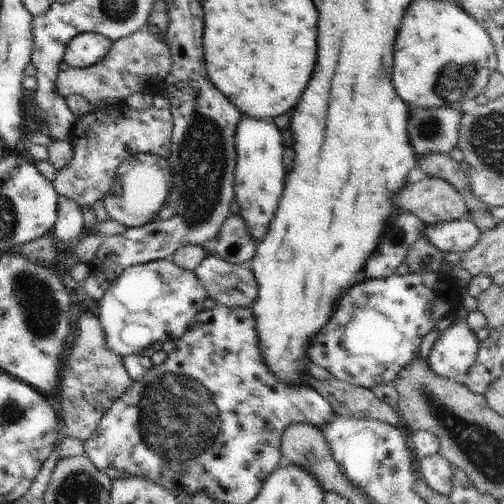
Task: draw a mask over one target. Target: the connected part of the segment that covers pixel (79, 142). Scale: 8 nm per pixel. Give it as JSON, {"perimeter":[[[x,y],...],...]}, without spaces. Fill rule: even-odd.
{"perimeter":[[[124,100],[109,105],[100,102],[90,112],[76,119],[70,141],[73,146],[72,160],[64,169],[57,171],[53,181],[59,195],[71,198],[83,210],[92,209],[110,192],[116,182],[116,169],[129,156],[148,153],[167,159],[171,151],[173,116],[168,109],[133,109]]]}

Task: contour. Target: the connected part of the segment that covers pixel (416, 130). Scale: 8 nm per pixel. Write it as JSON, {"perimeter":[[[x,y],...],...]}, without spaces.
{"perimeter":[[[420,108],[408,120],[408,134],[417,158],[426,154],[449,154],[460,136],[460,109]]]}

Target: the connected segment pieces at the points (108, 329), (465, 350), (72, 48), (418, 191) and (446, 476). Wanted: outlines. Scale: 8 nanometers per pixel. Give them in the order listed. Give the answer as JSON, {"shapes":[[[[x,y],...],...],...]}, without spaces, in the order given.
{"shapes":[[[[168,259],[129,267],[100,301],[98,320],[104,328],[104,344],[120,358],[141,353],[158,342],[180,340],[196,314],[200,314],[208,292],[193,271],[179,268]]],[[[453,318],[452,325],[440,333],[429,355],[432,371],[446,379],[463,379],[476,362],[479,342],[465,320]]],[[[100,33],[78,34],[67,44],[62,60],[66,61],[69,67],[89,67],[100,62],[112,45],[113,41]]],[[[427,177],[421,182],[404,186],[394,198],[400,210],[416,214],[426,225],[464,219],[467,204],[455,187],[442,178]]],[[[439,453],[420,460],[420,477],[438,494],[450,497],[453,492],[453,470],[450,462]]]]}

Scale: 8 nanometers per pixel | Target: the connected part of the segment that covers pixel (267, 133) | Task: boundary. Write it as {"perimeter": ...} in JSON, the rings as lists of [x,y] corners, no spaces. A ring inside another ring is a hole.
{"perimeter":[[[243,116],[235,134],[237,165],[235,170],[235,197],[240,206],[240,216],[244,218],[248,232],[254,240],[262,240],[278,208],[280,194],[286,184],[286,166],[284,166],[284,146],[280,130],[268,122],[258,122]]]}

